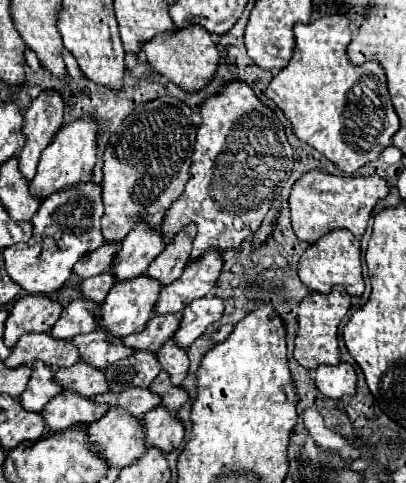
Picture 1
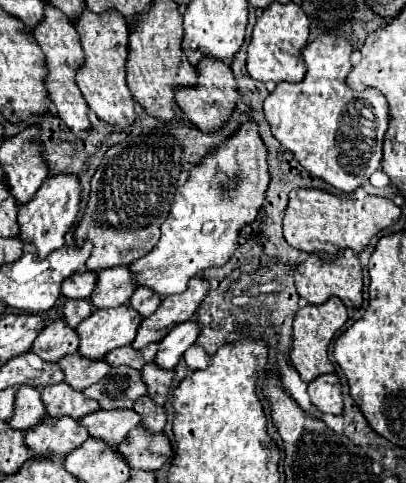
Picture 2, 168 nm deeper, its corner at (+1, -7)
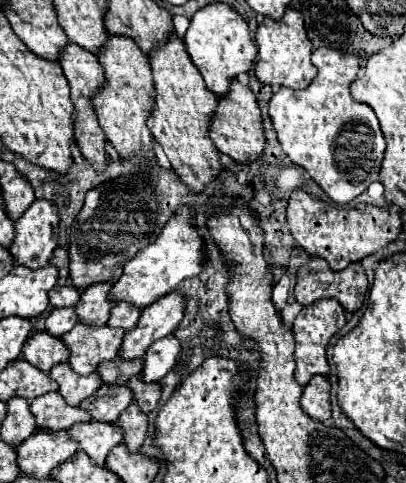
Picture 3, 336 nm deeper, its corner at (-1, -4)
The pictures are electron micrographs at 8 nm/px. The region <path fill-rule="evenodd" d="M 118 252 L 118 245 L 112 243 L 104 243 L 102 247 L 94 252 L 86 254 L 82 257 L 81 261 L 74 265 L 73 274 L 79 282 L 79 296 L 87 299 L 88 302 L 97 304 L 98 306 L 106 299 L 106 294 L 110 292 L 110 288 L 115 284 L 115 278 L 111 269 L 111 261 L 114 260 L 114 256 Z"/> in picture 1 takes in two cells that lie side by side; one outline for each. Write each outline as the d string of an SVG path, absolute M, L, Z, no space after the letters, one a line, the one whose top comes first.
M105 242L102 247L86 254L77 265L74 265L74 277L81 281L107 272L111 269L111 261L114 260L116 252L118 252L117 244Z
M110 270L79 282L79 296L98 306L106 299L106 294L115 284L115 278Z

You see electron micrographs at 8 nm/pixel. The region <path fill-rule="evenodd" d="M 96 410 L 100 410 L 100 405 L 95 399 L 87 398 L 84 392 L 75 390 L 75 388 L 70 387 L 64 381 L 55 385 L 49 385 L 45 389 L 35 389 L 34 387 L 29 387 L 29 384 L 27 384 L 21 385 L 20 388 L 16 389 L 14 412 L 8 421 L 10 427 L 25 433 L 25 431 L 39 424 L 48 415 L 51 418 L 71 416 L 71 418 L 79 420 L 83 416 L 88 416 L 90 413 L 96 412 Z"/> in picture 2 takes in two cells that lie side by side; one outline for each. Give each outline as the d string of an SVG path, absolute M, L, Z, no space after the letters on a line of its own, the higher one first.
M64 381L40 389L40 392L41 401L45 403L46 412L51 418L71 416L79 420L100 410L100 405L95 399L87 398L84 392L75 390Z
M21 385L16 389L14 412L10 417L10 427L22 433L33 428L48 416L45 403L41 401L40 389Z

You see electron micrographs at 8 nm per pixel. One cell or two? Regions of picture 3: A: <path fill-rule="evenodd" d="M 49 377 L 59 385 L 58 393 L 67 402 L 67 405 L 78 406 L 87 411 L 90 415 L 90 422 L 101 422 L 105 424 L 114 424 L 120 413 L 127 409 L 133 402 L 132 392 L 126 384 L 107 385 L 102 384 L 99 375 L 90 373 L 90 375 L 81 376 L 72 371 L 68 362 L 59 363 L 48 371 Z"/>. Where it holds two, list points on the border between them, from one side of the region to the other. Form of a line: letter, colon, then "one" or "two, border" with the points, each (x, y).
A: two, border (101, 383), (90, 395), (78, 406)

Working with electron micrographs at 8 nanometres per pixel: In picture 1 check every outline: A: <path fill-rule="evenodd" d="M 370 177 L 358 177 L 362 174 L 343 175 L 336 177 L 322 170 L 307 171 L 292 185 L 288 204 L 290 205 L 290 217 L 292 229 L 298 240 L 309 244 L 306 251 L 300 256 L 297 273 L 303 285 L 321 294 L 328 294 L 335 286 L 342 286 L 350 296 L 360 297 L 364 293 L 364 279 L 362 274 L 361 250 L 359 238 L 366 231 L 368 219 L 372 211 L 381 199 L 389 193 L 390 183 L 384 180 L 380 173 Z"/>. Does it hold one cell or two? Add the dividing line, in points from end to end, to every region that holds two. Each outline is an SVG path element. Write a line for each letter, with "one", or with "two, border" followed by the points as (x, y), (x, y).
A: two, border (358, 238), (346, 229), (336, 228), (309, 244)

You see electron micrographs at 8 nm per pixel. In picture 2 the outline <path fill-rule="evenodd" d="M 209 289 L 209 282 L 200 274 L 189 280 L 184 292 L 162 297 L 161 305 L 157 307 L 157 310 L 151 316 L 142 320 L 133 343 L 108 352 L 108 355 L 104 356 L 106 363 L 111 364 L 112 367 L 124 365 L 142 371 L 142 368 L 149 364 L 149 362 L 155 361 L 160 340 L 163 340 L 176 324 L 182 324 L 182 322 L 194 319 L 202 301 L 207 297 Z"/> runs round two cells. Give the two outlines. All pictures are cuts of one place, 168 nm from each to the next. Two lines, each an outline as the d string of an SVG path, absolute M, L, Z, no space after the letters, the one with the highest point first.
M200 274L189 280L184 292L162 297L157 310L142 320L133 348L143 349L152 342L160 342L176 324L194 319L209 289L209 282Z
M152 342L143 349L135 349L132 344L127 344L125 347L115 348L112 352L108 352L104 359L112 367L124 365L142 371L149 362L155 361L158 348L159 342Z

